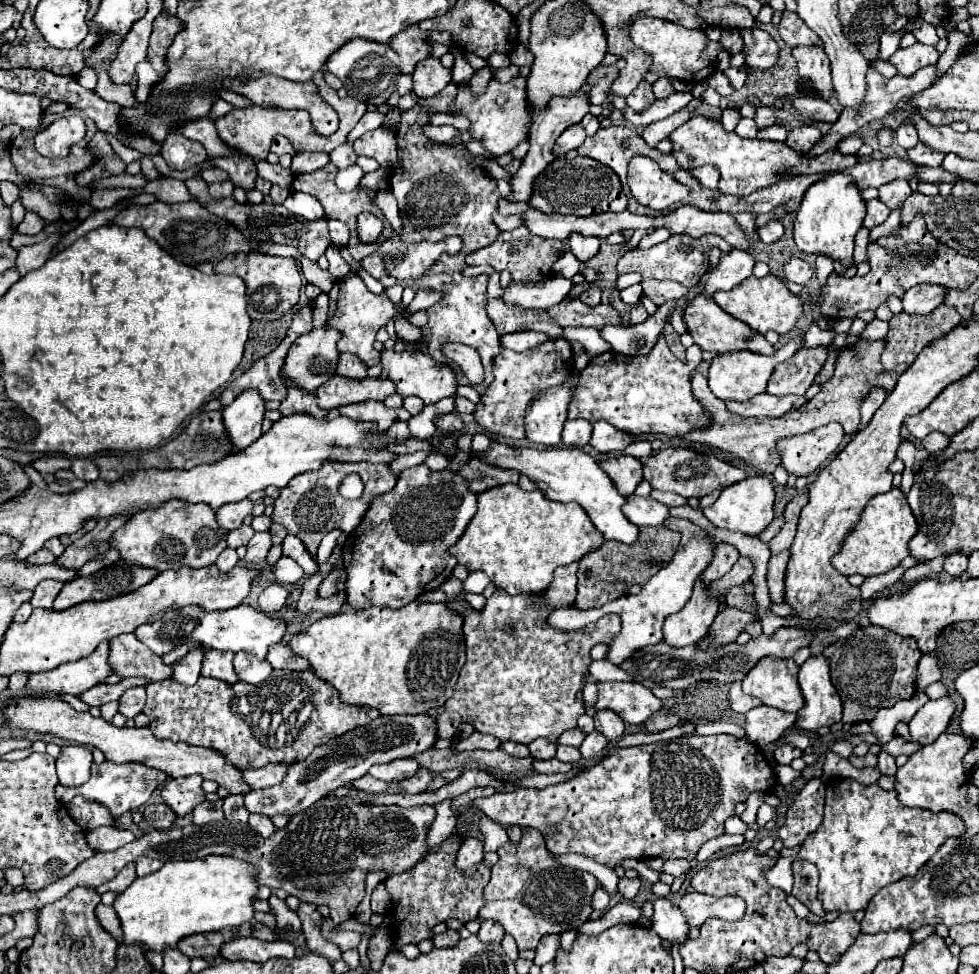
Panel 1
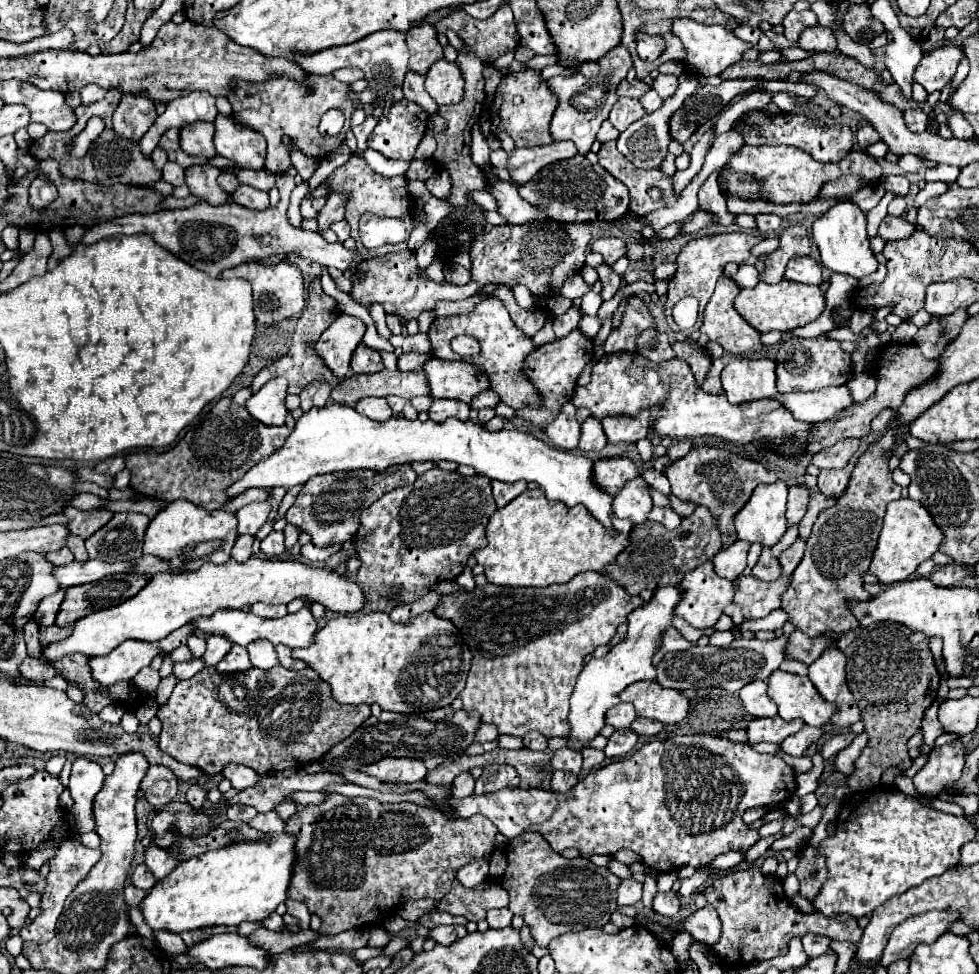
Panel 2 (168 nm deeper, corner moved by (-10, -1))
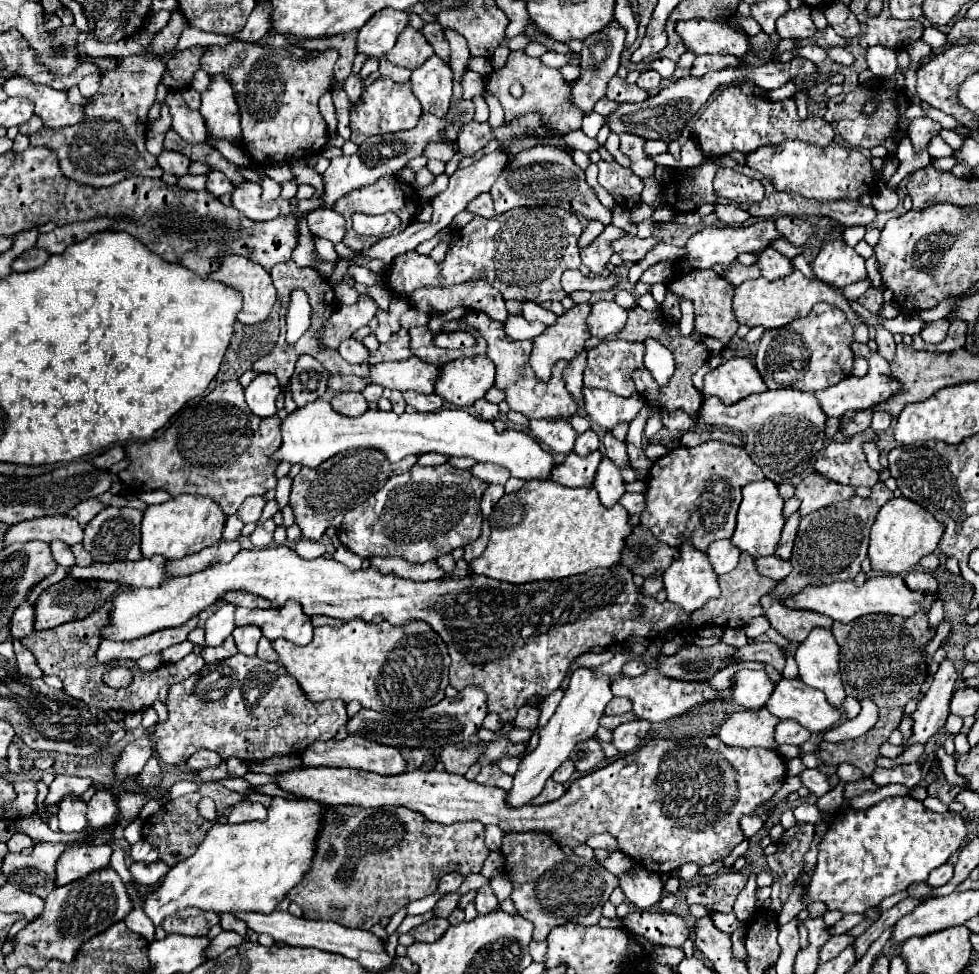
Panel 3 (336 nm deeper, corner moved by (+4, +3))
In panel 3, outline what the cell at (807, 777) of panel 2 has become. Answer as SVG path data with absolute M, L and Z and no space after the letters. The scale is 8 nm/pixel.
M805 769L799 775L799 779L801 779L803 787L807 787L815 797L821 797L821 795L825 795L831 789L827 777L823 773L819 773L817 769Z

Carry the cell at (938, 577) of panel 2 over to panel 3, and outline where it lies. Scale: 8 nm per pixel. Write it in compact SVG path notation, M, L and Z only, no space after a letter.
M913 569L905 575L905 585L913 591L937 591L937 579L933 573L923 569Z

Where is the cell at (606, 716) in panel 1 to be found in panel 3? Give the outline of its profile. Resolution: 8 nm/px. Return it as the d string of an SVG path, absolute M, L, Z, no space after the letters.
M613 697L605 709L605 715L623 715L631 711L631 701L623 697Z

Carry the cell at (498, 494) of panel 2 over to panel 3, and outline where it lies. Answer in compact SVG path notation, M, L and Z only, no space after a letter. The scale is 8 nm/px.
M487 485L485 493L483 493L483 499L481 499L481 511L483 511L483 517L487 517L493 509L493 505L505 495L503 491L503 485Z

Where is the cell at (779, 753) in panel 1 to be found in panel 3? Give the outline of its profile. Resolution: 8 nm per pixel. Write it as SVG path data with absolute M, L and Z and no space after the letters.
M781 721L775 729L775 741L779 745L801 745L809 739L809 731L805 727L801 727L797 721Z

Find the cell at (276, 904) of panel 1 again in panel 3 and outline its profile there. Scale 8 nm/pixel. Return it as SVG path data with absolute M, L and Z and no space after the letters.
M221 931L209 945L209 957L217 957L221 955L223 951L227 951L229 947L237 947L245 941L245 937L237 935L235 931Z

